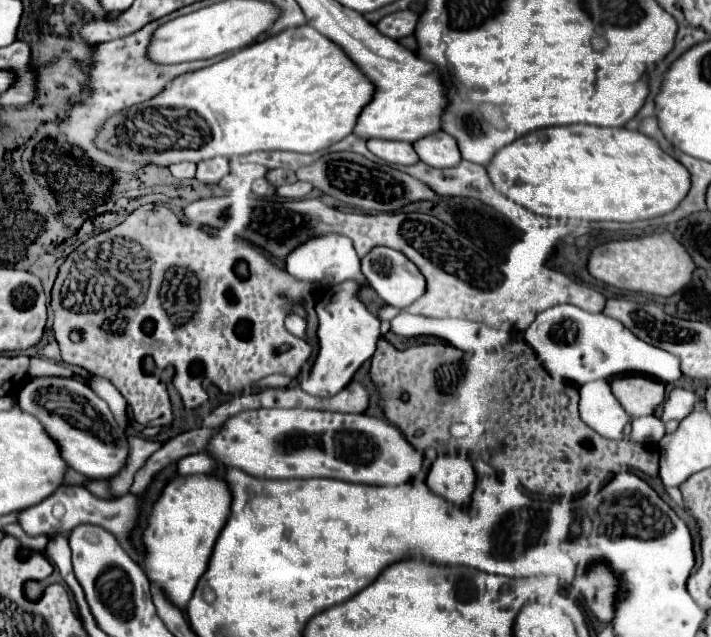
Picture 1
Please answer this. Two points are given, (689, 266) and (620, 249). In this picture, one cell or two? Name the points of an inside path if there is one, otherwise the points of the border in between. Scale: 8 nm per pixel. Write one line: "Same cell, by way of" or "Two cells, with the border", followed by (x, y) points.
Same cell, by way of (642, 249)

